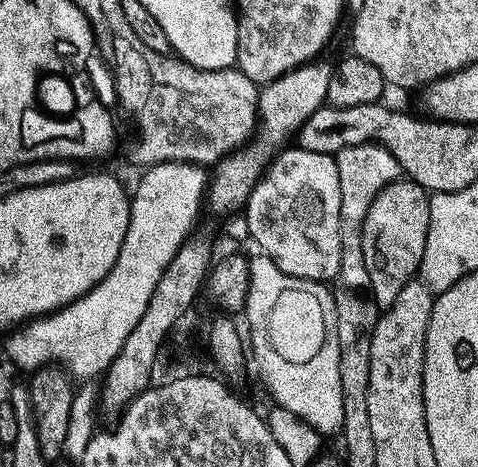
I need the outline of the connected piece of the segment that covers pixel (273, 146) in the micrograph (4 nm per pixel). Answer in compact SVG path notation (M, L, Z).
M315 61L307 63L305 67L297 67L292 73L280 77L276 81L265 84L258 92L258 121L259 128L254 139L250 141L241 150L234 152L227 159L223 159L217 167L213 168L212 178L208 183L208 207L218 215L233 216L241 212L248 200L250 200L255 185L262 179L266 168L270 166L273 159L277 156L281 146L295 138L302 126L318 112L321 107L327 106L326 98L328 97L328 85L332 85L334 76L334 67L331 64Z

